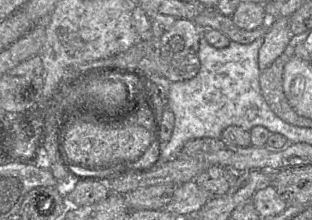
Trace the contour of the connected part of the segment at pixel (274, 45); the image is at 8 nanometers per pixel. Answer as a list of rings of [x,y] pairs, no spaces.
[[[276,18],[268,21],[263,44],[258,52],[258,66],[265,70],[281,55],[294,35],[290,31],[289,18]]]

